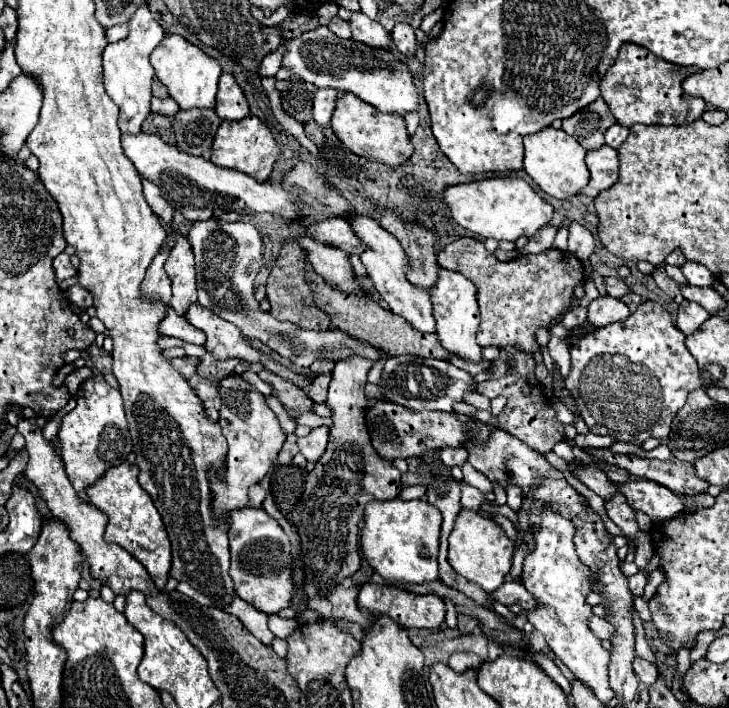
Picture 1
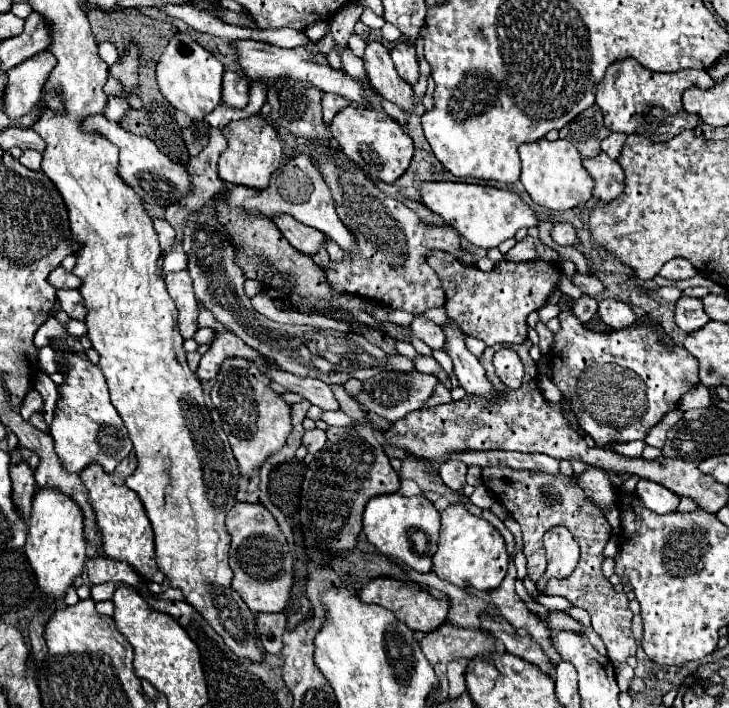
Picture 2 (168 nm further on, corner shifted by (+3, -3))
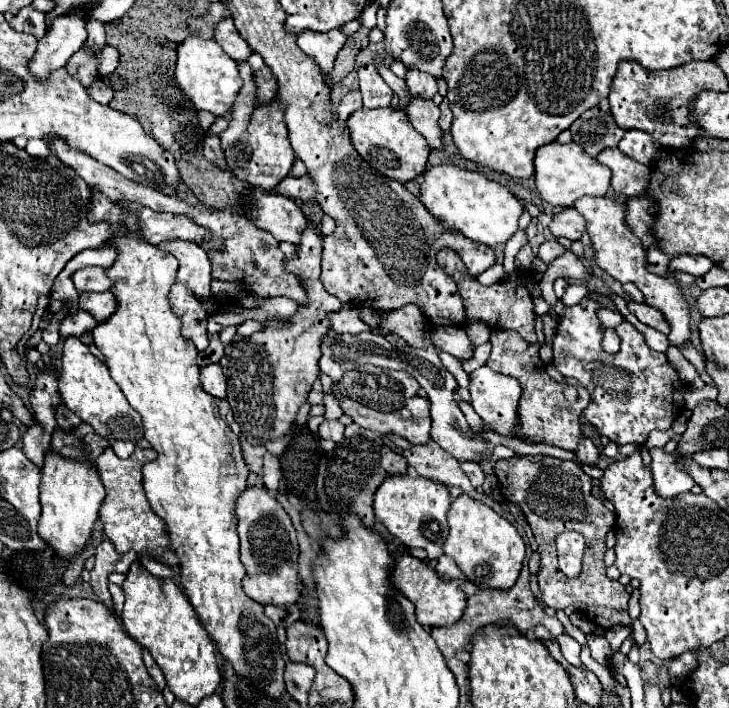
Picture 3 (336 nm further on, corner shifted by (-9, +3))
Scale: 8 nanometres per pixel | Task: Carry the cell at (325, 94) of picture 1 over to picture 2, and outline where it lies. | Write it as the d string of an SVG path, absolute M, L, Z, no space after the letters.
M328 93L328 95L324 95L324 97L322 97L324 123L326 123L326 125L330 125L330 123L332 123L332 119L334 119L334 115L336 115L340 109L348 107L348 105L350 105L350 101L348 101L348 99L344 99L344 97L340 97L340 95L336 95L336 93Z

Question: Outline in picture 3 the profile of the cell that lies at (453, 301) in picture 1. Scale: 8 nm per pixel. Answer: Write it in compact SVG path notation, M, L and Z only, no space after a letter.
M480 367L470 375L472 407L482 421L504 437L514 437L518 427L518 379L498 375L490 367Z

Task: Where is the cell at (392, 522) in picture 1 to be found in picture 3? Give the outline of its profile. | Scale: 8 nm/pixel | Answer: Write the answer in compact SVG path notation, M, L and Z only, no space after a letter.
M396 475L382 481L374 495L374 513L382 525L408 547L420 547L428 553L428 559L442 555L442 545L448 537L446 513L450 509L450 493L438 481L424 477Z

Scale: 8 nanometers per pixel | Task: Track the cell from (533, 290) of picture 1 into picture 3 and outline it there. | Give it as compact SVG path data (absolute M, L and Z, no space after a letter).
M442 249L438 255L436 255L436 261L438 265L444 269L444 273L448 273L450 277L454 277L456 285L458 285L458 291L462 295L462 301L464 301L464 309L466 309L466 317L468 321L484 321L488 323L492 329L514 329L518 331L528 343L534 343L536 341L536 333L534 333L534 307L532 307L532 297L530 297L530 291L526 287L526 281L524 277L534 277L532 271L522 271L518 269L510 281L504 281L504 283L496 283L496 285L490 285L490 287L484 287L478 283L476 277L472 277L468 271L466 271L466 265L462 263L462 259L458 257L456 251L452 249Z

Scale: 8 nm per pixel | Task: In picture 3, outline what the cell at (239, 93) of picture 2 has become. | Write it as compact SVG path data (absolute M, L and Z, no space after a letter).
M252 53L252 57L248 57L248 63L254 73L258 101L270 103L276 97L276 79L272 77L272 71L268 69L268 65L264 65L264 59L258 53Z

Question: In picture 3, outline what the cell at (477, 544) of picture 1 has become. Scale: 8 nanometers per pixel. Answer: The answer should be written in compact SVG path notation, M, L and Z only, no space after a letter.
M460 495L452 501L448 511L450 535L444 543L444 553L452 557L464 577L480 589L510 589L524 563L526 545L514 525L498 515L492 507L468 497Z

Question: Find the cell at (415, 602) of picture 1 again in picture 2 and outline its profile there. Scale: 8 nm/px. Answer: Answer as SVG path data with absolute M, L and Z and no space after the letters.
M378 577L378 579L368 581L368 583L358 591L358 597L360 597L362 603L376 603L376 605L382 605L382 607L390 609L390 611L392 611L402 623L406 623L412 631L430 633L430 631L438 629L438 627L446 621L446 615L448 615L448 601L434 599L428 591L422 591L422 589L418 589L418 587L400 583L400 581L392 579L392 577Z

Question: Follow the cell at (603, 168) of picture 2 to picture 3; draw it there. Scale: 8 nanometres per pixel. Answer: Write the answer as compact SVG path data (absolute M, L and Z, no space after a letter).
M618 147L604 149L604 153L600 153L596 159L612 169L612 187L616 193L624 197L636 197L648 187L652 173L650 167L632 161L630 157L624 157Z

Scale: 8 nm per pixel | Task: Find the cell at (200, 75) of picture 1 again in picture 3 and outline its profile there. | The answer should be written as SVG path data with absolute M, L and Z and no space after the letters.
M190 35L178 47L178 63L176 63L176 81L180 83L182 91L190 97L196 109L210 111L212 115L220 117L232 109L238 91L242 89L242 79L238 75L238 63L228 57L214 39L200 39Z

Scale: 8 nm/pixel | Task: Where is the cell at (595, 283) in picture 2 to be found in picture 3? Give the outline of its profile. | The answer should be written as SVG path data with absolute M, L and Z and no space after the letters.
M566 251L562 257L556 257L552 263L548 263L548 271L544 273L540 287L542 287L542 297L550 303L550 285L558 279L558 277L570 277L575 280L585 280L590 276L587 269L578 261L578 257L572 251Z

